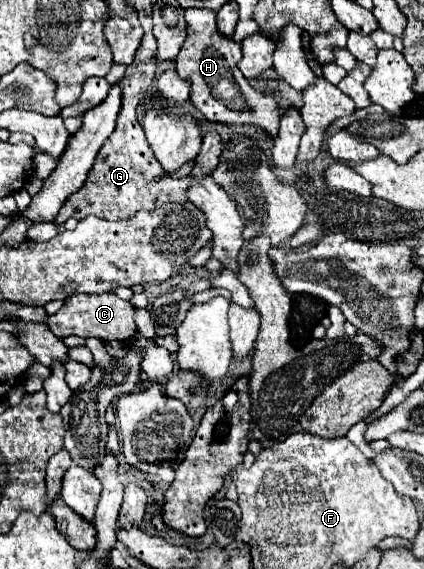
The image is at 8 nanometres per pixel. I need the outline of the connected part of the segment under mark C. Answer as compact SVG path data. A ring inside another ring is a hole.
M114 292L70 296L66 298L64 306L46 320L46 324L58 338L66 338L66 336L92 338L94 336L94 338L100 338L102 342L110 342L110 340L128 342L132 340L132 336L136 336L134 306L126 300L120 300Z

